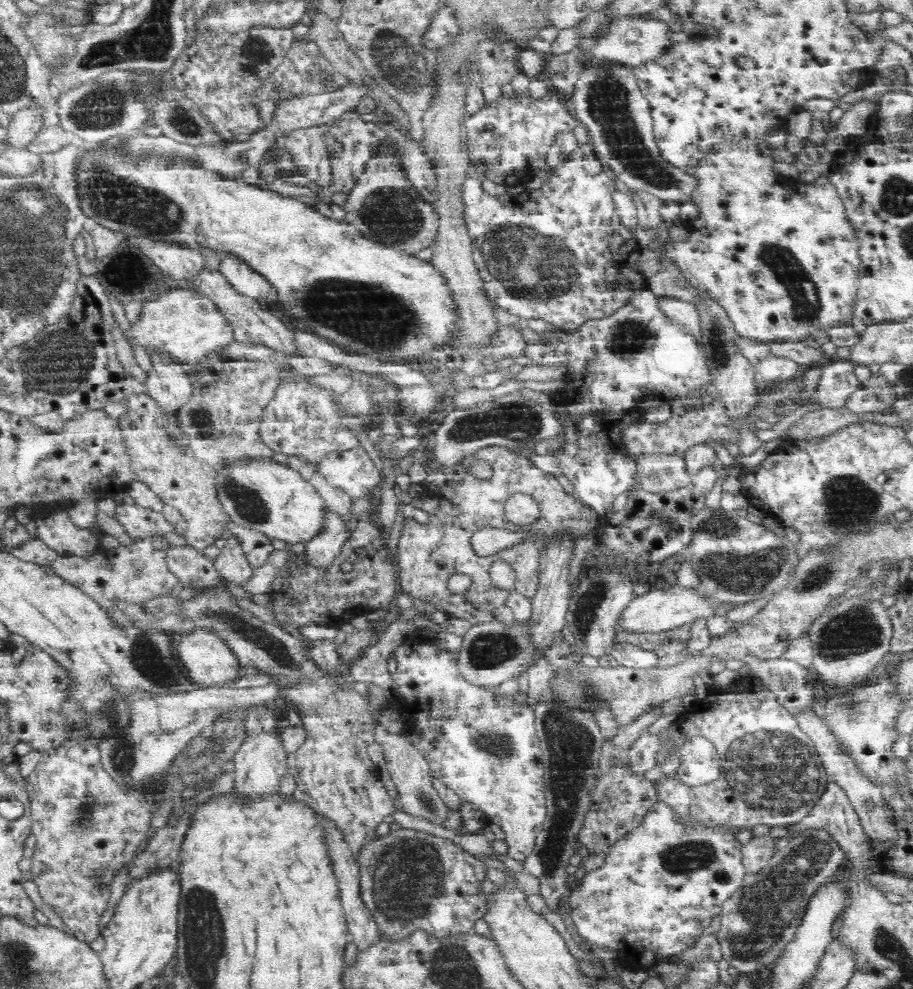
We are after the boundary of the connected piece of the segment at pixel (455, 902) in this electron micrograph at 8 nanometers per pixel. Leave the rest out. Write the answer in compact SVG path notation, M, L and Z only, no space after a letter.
M399 829L392 831L388 835L382 836L380 839L373 840L368 847L365 847L358 858L359 871L361 877L362 899L368 909L372 911L372 915L378 923L378 936L390 935L394 939L408 936L414 929L421 928L437 937L445 937L458 933L472 932L476 920L483 918L483 914L487 911L487 896L483 894L482 882L486 880L486 864L481 860L477 860L472 854L463 850L455 840L439 838L428 832L418 832L408 829Z

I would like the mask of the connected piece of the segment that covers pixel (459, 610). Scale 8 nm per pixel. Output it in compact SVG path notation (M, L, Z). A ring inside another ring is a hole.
M488 446L478 450L476 454L464 458L460 469L465 475L462 482L454 486L445 484L434 492L425 489L426 498L438 500L438 509L430 514L427 524L420 525L412 518L405 520L398 539L399 580L404 593L419 601L434 604L438 610L446 611L450 616L466 618L477 625L494 619L492 612L506 605L506 599L511 593L491 581L490 568L494 562L501 560L509 564L516 577L513 590L532 599L539 588L539 556L549 536L558 531L570 531L574 539L578 540L596 528L599 514L568 494L554 475L540 470L530 459L518 456L502 446ZM478 460L490 464L492 476L488 480L472 474L470 468ZM514 494L532 497L541 510L540 518L525 528L508 522L505 517L504 506ZM484 527L501 528L520 534L526 530L527 537L492 556L480 557L473 551L471 536ZM452 574L466 574L472 580L465 593L450 593L448 578Z

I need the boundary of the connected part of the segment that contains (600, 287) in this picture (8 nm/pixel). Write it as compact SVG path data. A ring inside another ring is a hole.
M587 144L582 148L578 148L566 162L551 168L548 177L542 181L542 186L538 190L526 189L516 196L499 195L497 197L486 193L482 189L484 180L488 178L488 165L486 163L471 163L467 168L466 178L461 186L461 205L463 206L463 219L467 226L470 238L472 239L473 257L478 267L480 276L484 279L484 286L492 302L496 306L500 306L502 310L518 316L523 320L530 318L540 318L549 324L553 324L561 331L575 331L584 324L584 322L592 319L600 319L610 316L616 312L634 293L643 291L647 288L646 277L642 273L642 269L638 266L638 258L640 257L641 248L634 232L630 232L624 228L621 218L618 216L617 208L613 201L613 194L617 191L614 181L608 178L608 170L604 170L606 166L602 166L598 162L598 157L593 150L592 144Z

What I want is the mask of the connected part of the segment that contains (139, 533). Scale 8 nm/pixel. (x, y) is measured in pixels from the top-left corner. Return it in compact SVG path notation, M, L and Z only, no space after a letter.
M117 504L113 517L124 526L133 540L150 535L168 537L176 528L162 513L136 504Z

